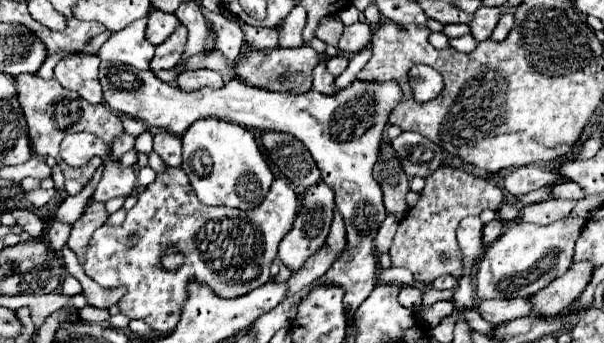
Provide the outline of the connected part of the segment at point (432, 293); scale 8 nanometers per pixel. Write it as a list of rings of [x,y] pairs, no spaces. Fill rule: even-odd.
[[[428,287],[428,289],[424,291],[424,303],[432,305],[432,303],[436,303],[436,301],[440,301],[440,299],[452,299],[452,295],[454,295],[454,289],[450,289],[450,291],[438,291],[438,289]]]

